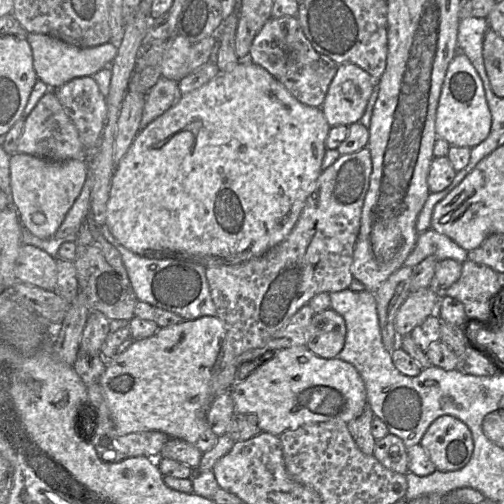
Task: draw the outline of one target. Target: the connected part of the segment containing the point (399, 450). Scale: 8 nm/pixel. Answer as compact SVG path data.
M388 433L375 441L374 457L387 469L400 474L408 472L407 448L403 441Z

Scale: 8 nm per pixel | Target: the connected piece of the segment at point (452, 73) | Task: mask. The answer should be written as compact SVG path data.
M458 51L448 66L442 85L435 121L437 136L450 146L474 148L488 137L491 124L482 80L468 57Z

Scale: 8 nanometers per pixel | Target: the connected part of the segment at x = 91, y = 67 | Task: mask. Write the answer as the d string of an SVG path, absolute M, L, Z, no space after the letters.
M27 33L26 39L32 49L33 66L37 79L50 88L58 88L77 77L92 76L101 69L111 66L117 55L118 45L111 42L112 40L98 46L80 48L42 33Z

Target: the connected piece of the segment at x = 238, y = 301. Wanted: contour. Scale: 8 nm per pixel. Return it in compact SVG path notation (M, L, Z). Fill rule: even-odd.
M367 147L341 155L322 171L295 226L283 241L246 261L206 267L217 317L226 330L221 369L245 351L263 347L316 294L349 288L353 281L350 267L371 174L372 159Z

